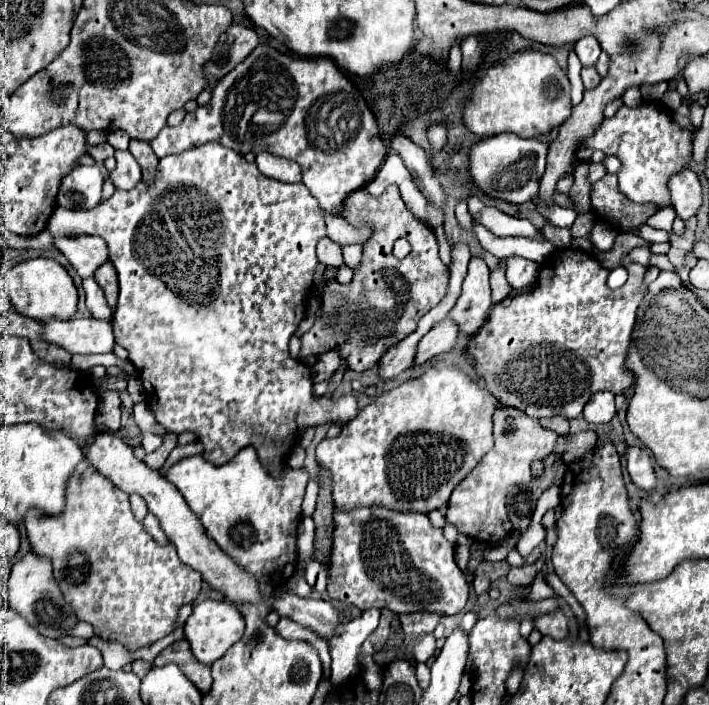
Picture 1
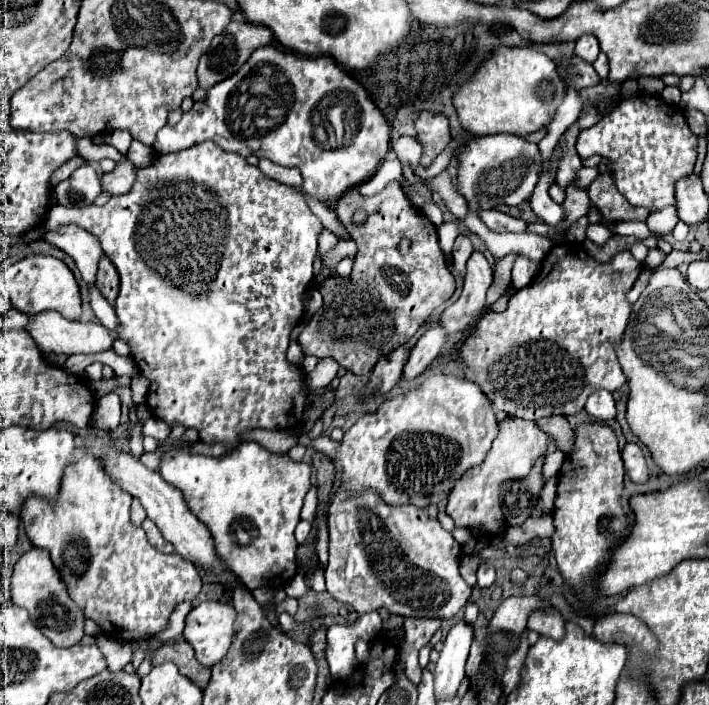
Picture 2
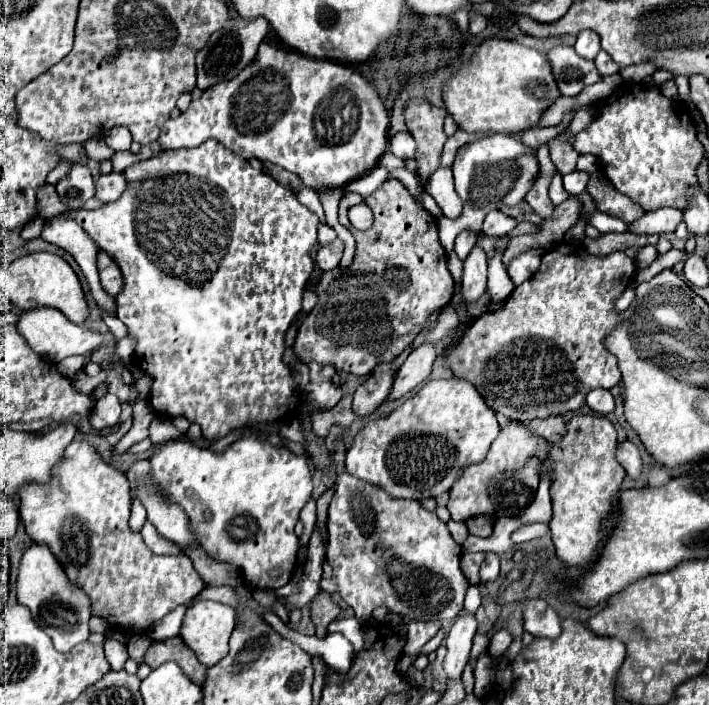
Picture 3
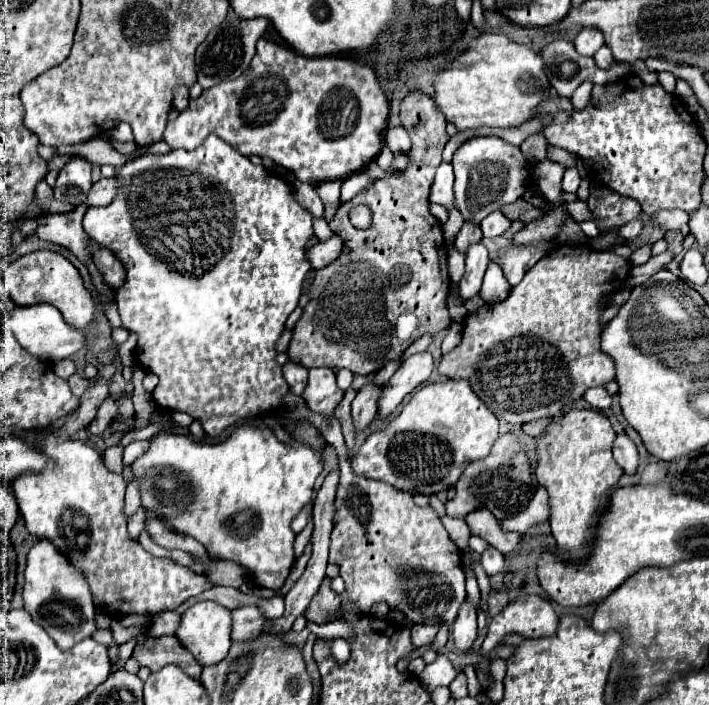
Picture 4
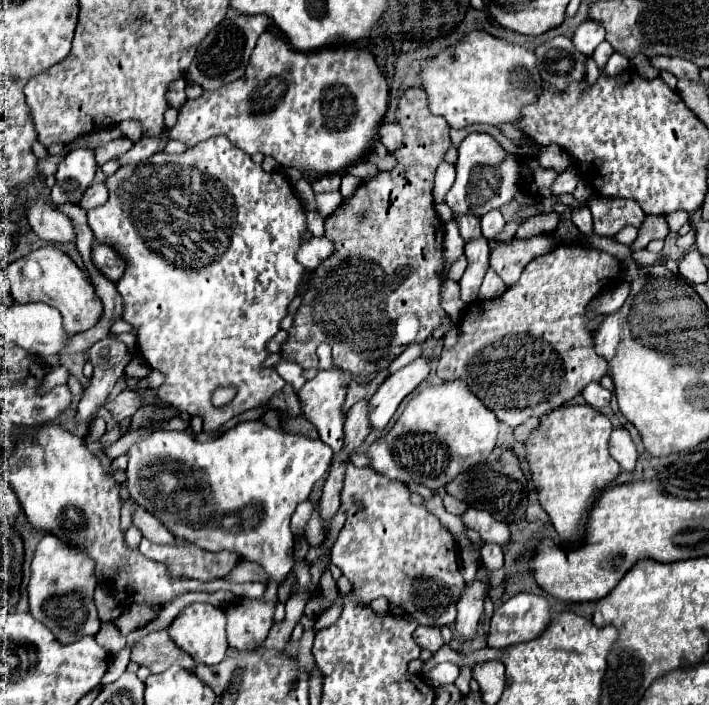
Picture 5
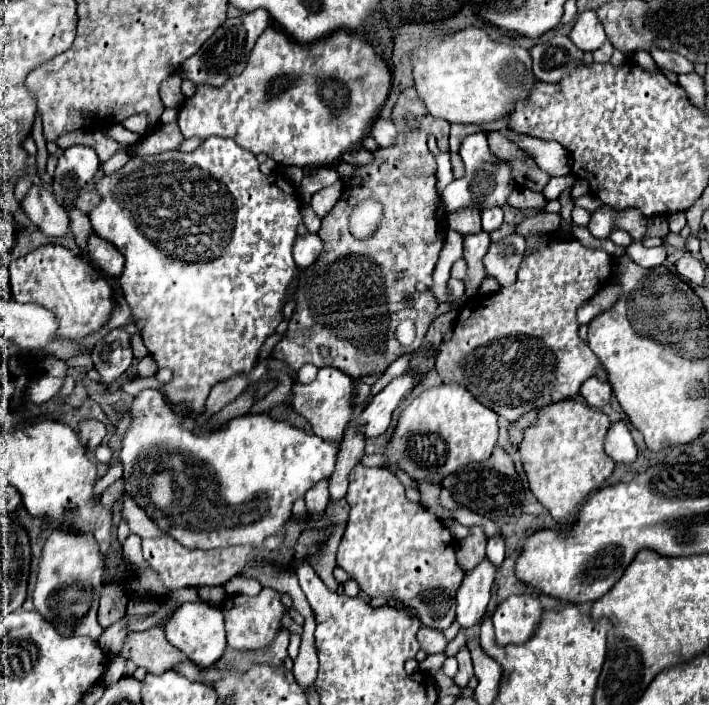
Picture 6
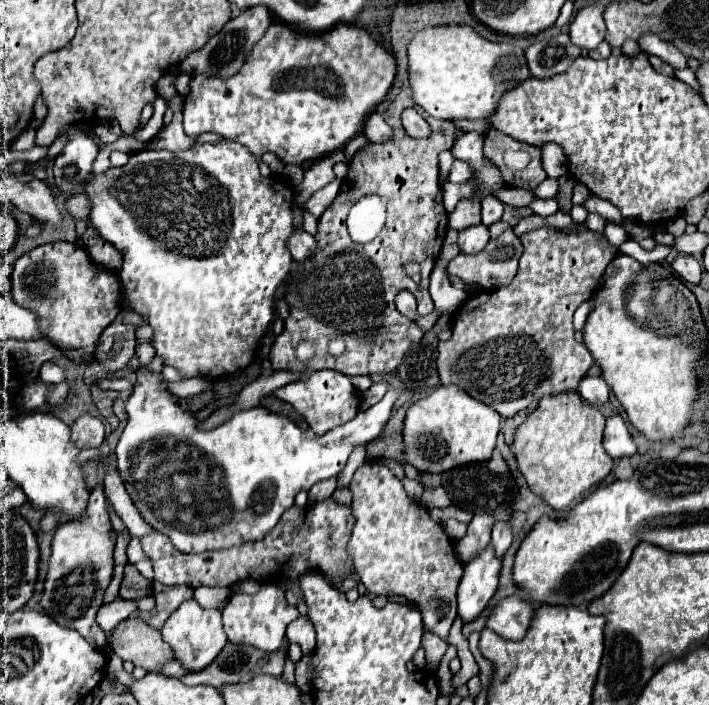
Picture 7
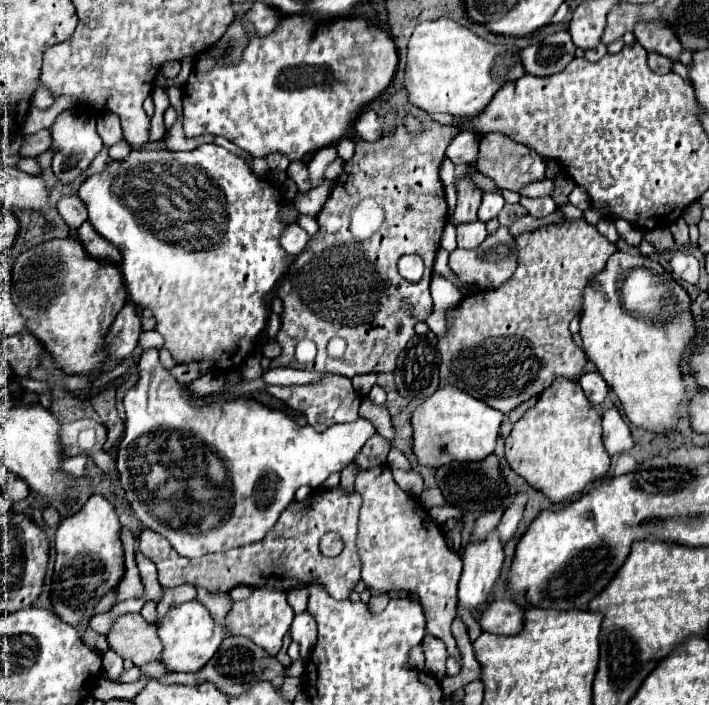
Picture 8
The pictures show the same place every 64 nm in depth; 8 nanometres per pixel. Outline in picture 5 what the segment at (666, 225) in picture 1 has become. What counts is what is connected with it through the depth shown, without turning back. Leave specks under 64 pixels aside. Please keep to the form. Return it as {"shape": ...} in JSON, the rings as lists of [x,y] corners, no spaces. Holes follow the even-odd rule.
{"shape":[[[672,212],[672,214],[666,214],[664,216],[666,218],[666,222],[668,222],[668,226],[670,226],[670,230],[672,232],[678,232],[680,228],[682,228],[682,224],[686,224],[688,220],[690,220],[690,214],[688,212]],[[624,226],[616,236],[614,236],[614,240],[618,240],[618,242],[622,242],[622,244],[632,244],[634,242],[634,236],[638,234],[638,230],[636,230],[636,226]]]}

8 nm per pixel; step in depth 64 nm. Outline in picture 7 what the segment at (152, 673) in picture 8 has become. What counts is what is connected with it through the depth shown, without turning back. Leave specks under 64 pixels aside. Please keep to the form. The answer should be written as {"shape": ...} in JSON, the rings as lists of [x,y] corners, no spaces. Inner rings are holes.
{"shape":[[[170,662],[166,664],[164,668],[160,668],[160,674],[166,674],[166,676],[176,676],[176,678],[182,678],[186,674],[190,674],[190,670],[184,670],[184,666],[180,666],[180,662]]]}

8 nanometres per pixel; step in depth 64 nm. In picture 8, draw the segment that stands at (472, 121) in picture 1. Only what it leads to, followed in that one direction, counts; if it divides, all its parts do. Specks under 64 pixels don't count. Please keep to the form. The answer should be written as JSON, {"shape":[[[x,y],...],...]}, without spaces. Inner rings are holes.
{"shape":[[[432,20],[416,26],[408,42],[406,64],[406,90],[410,104],[426,110],[428,114],[452,114],[456,118],[474,118],[486,110],[496,92],[512,80],[526,74],[516,46],[494,46],[466,26],[454,20]]]}

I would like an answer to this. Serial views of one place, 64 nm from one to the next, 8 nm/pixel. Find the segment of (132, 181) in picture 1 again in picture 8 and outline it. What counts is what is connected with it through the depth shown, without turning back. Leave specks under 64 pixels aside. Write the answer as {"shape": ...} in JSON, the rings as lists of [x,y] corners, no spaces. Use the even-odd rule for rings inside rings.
{"shape":[[[72,194],[72,196],[62,198],[58,202],[58,212],[66,220],[66,224],[72,226],[72,230],[78,230],[82,226],[82,222],[88,220],[88,210],[86,210],[84,202],[80,202],[80,196],[78,194]]]}

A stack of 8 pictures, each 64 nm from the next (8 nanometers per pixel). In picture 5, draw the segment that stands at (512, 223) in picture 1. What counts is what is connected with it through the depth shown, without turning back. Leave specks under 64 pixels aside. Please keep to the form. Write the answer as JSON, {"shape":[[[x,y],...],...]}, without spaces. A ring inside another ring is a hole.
{"shape":[[[492,210],[492,212],[484,214],[480,222],[482,222],[482,234],[484,234],[484,238],[494,238],[506,226],[506,220],[502,218],[500,210]]]}

